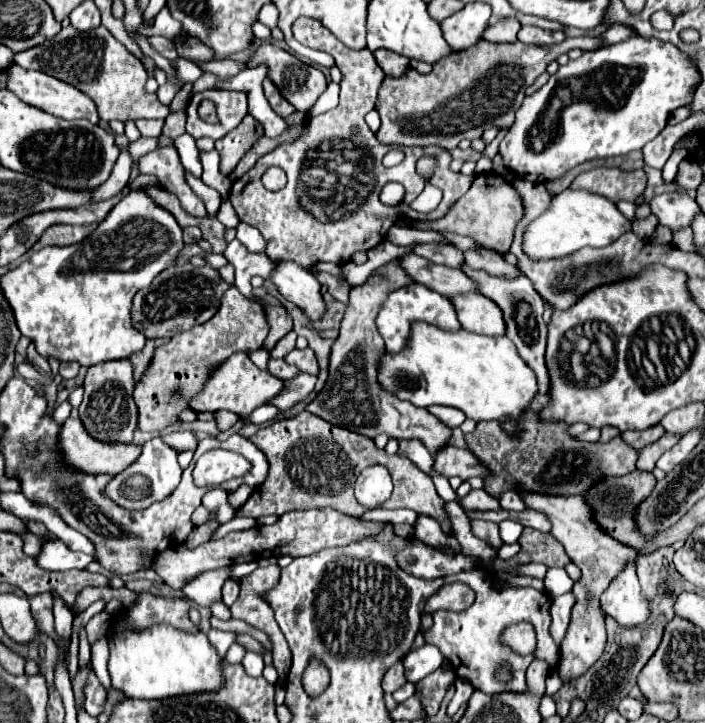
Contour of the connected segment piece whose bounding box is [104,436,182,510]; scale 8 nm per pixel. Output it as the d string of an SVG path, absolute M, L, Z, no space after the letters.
M156 436L142 446L142 456L138 456L138 460L130 464L130 468L124 468L116 476L112 476L112 480L104 488L104 496L110 496L110 500L126 510L144 510L150 504L170 496L170 492L174 492L180 482L180 474L182 468L176 460L176 450L162 444L162 438Z

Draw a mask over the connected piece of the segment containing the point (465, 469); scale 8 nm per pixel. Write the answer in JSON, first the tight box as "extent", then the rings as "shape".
{"extent":[434,448,486,480],"shape":[[[440,448],[434,456],[434,472],[452,478],[452,476],[460,476],[462,480],[468,480],[472,476],[486,476],[486,468],[474,458],[472,452],[468,452],[466,448]]]}

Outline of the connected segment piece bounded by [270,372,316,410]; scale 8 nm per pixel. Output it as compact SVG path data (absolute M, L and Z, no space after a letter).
M300 372L294 380L284 382L284 384L286 384L284 390L282 390L270 404L278 406L280 410L290 410L290 408L294 408L298 402L302 402L304 398L308 398L308 394L314 390L316 376L310 376L310 374Z

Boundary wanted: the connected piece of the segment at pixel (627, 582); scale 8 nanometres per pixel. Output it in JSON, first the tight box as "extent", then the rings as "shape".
{"extent":[600,564,648,626],"shape":[[[626,564],[626,568],[610,582],[600,602],[604,614],[614,616],[622,626],[638,626],[646,620],[648,604],[640,594],[636,564]]]}

